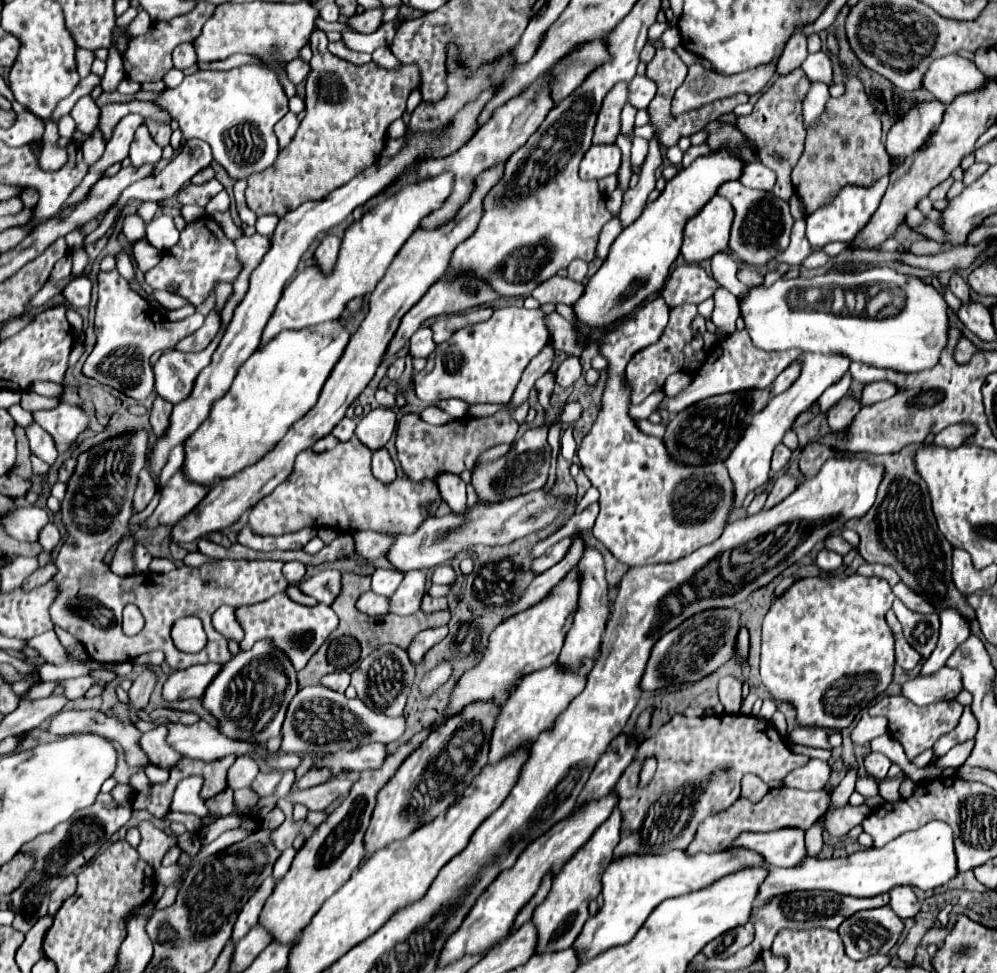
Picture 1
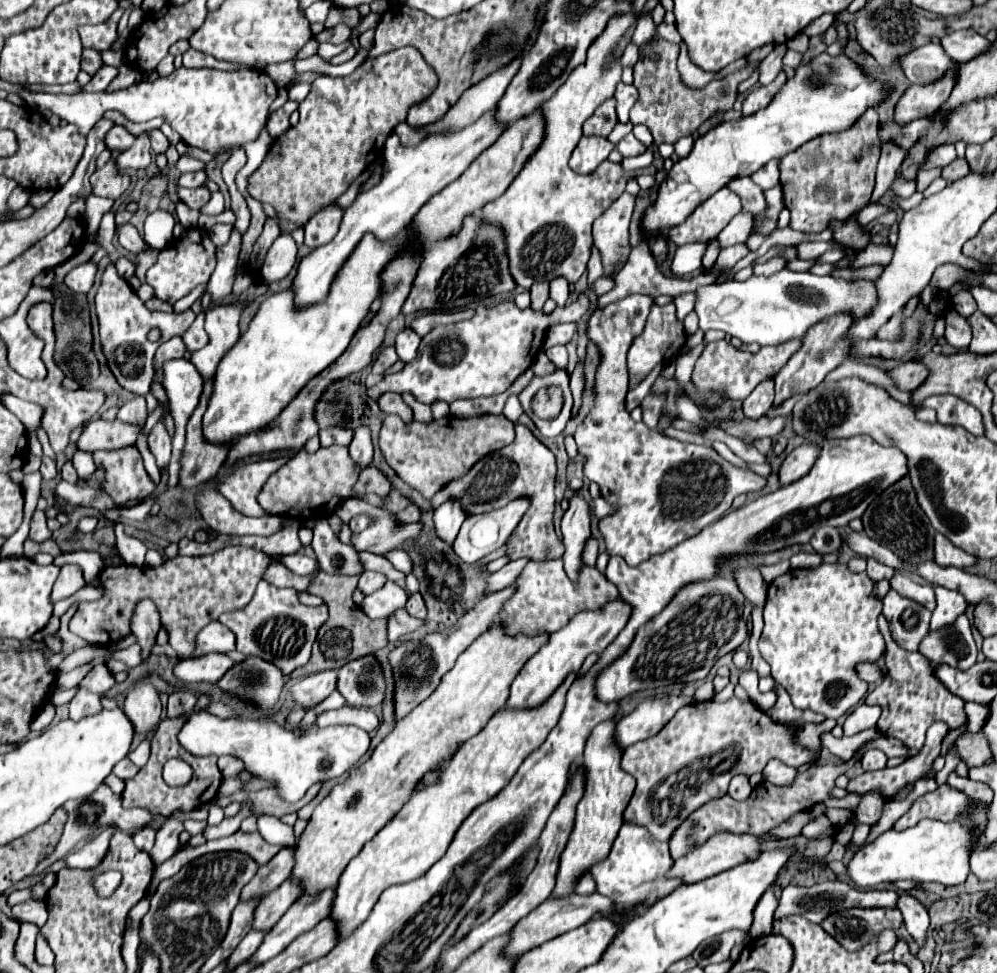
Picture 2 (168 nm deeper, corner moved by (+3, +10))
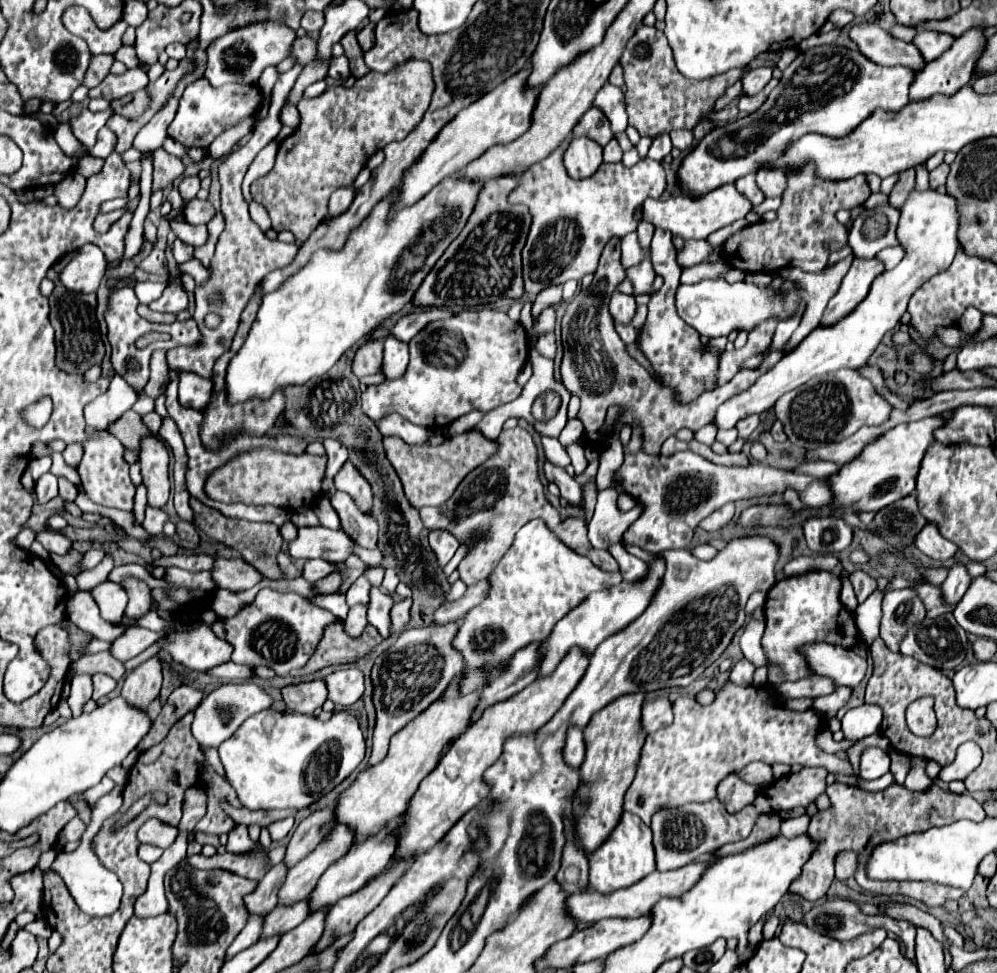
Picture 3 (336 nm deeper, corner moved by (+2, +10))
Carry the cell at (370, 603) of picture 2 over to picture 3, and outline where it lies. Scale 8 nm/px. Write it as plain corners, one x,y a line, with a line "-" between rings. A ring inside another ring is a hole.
357,604
349,610
349,614
345,618
345,630
349,636
359,636
365,630
367,610
369,610
369,604

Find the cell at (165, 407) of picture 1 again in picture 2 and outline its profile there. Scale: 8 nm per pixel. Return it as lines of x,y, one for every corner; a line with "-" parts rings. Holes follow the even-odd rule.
158,422
152,428
150,436
148,436
148,450
154,454
156,466
158,466
160,472
164,472
166,466
168,466
168,460
170,460
170,442
172,442
172,438
168,436
168,432
164,428
164,422

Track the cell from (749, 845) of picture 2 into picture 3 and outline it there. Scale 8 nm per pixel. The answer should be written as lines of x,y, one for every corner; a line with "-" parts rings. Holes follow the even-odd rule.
691,862
687,866
681,866
677,870
667,870
667,872
651,872
649,876
645,876
643,880
639,880
637,884
617,890
613,894
601,894
595,890
587,890
581,894
571,894
567,898
567,910
571,912
571,918
575,918
577,922
587,922
593,924
597,920
603,918
641,918
643,914
647,914
659,900
663,898
677,898
685,892
689,892
699,878
703,876
703,872
709,868
709,862

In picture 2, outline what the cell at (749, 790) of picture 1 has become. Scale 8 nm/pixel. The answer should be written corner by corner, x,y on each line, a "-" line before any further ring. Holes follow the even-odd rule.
734,776
730,786
728,786
728,796
734,798
734,800
746,800
750,796
752,788
748,784
748,776

